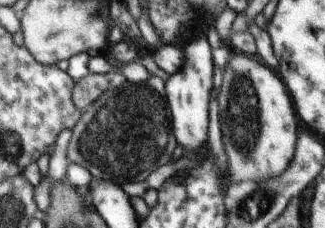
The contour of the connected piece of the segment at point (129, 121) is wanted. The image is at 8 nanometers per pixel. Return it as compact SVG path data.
M152 76L138 83L126 80L120 87L104 90L82 113L72 130L66 157L71 163L88 169L94 179L120 186L138 183L146 181L158 167L173 161L178 143L162 78Z

